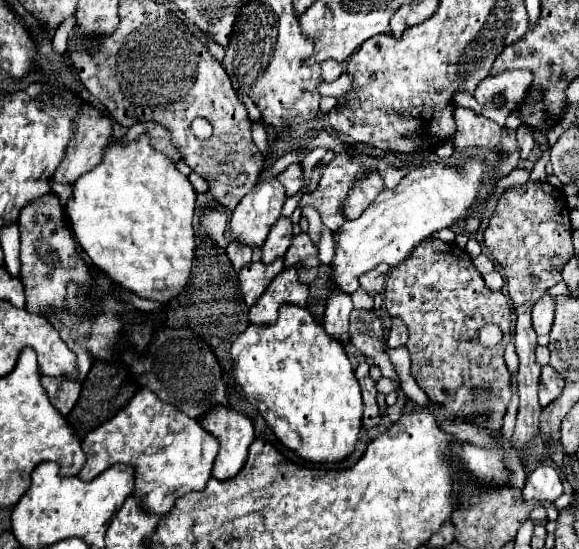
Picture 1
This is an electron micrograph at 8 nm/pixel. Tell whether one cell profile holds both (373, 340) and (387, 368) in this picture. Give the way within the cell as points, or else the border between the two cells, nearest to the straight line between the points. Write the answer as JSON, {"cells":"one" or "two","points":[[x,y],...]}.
{"cells":"one","points":[[378,348]]}

